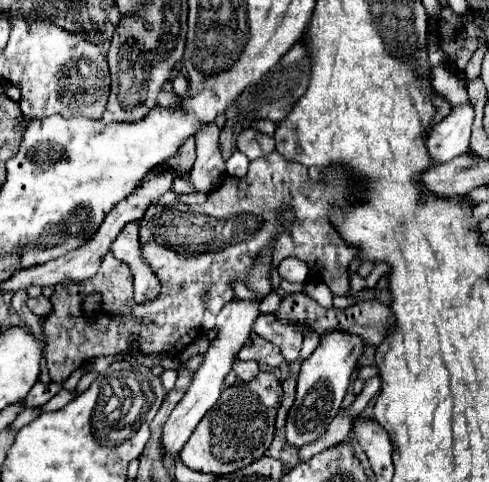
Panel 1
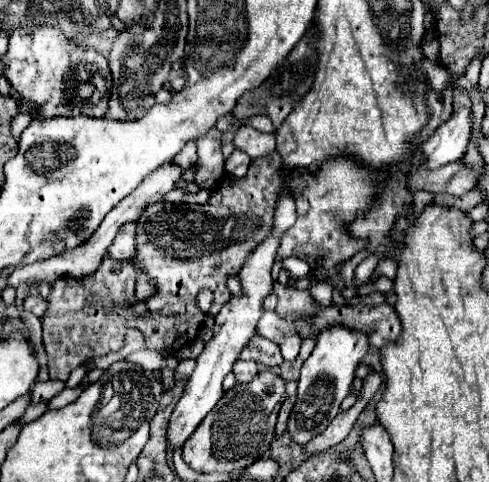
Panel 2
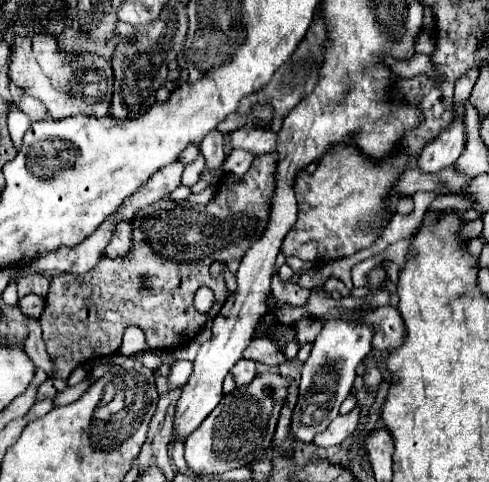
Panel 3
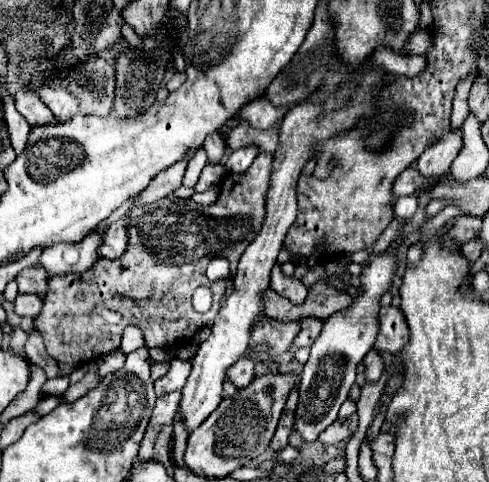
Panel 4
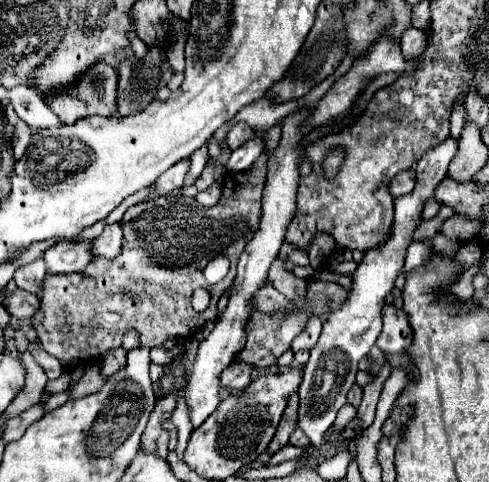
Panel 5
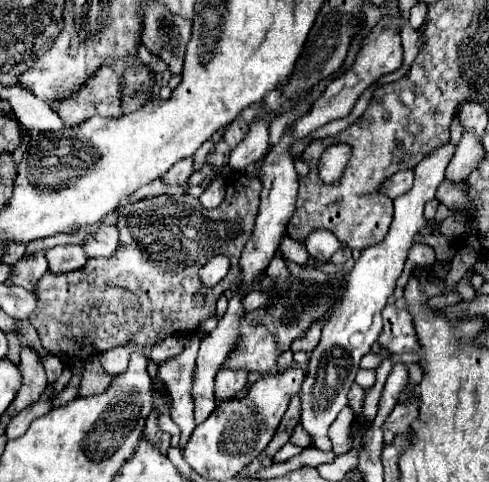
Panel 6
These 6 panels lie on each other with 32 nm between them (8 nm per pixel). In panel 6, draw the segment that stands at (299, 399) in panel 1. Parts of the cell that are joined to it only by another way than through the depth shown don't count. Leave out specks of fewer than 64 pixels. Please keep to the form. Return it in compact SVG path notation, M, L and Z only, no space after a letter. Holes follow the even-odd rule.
M448 140L444 146L436 148L434 152L430 152L416 164L414 188L412 192L398 196L394 200L394 220L386 238L380 244L362 250L362 256L356 260L354 270L346 276L348 284L346 284L344 300L340 302L336 310L330 312L328 320L324 322L322 338L318 346L312 350L312 356L306 368L306 378L300 390L300 400L302 400L300 424L312 436L314 440L312 444L320 450L332 450L328 428L336 420L338 412L348 404L346 394L356 378L356 374L352 374L352 368L358 368L360 358L370 352L372 344L380 336L382 308L386 306L388 296L392 296L396 288L396 280L404 270L404 262L406 262L410 246L414 244L416 232L428 224L428 220L422 216L424 204L434 198L436 188L444 180L446 166L450 158L454 156L454 150L456 146Z

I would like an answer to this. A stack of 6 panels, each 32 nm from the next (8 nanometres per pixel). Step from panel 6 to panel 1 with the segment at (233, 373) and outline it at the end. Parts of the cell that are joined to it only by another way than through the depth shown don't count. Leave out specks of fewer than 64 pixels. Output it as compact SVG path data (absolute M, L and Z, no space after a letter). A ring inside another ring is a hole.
M236 360L234 362L234 372L236 372L238 380L248 382L248 380L252 380L260 372L260 368L258 368L258 362L254 362L254 360L248 360L248 362Z

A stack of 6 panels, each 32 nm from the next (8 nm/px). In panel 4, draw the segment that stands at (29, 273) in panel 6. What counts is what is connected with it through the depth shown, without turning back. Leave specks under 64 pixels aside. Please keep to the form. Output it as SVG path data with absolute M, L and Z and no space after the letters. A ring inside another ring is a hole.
M30 266L30 268L22 270L22 272L16 276L16 282L18 282L18 292L22 292L22 294L38 294L38 296L44 296L48 278L42 278L42 268Z

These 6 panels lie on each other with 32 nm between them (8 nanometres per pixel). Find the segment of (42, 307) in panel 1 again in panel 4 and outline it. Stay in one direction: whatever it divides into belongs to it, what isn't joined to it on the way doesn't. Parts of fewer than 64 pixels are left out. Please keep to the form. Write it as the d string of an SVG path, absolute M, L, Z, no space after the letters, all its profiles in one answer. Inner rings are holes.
M22 294L22 296L16 296L16 312L20 316L28 316L28 318L34 318L40 314L42 310L42 298L36 296L36 294Z

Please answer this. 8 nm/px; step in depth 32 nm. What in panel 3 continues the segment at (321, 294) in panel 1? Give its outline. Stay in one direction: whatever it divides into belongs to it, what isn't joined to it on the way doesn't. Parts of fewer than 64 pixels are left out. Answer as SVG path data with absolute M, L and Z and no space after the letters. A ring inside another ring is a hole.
M331 276L321 287L325 294L330 294L333 291L339 291L343 297L351 295L351 292L345 284L337 277Z

